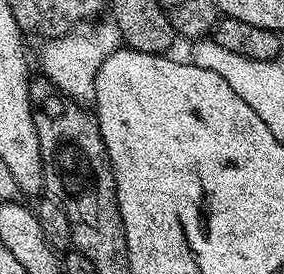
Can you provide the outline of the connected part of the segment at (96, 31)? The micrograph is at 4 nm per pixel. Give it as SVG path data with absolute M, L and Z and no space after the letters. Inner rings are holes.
M94 22L92 25L78 25L65 35L60 36L56 41L42 42L45 44L41 47L41 67L45 70L42 71L44 78L48 79L60 94L72 99L74 103L82 105L92 104L95 97L95 77L99 73L103 61L107 61L107 57L111 57L111 53L122 50L123 47L121 34L113 22L96 23Z

